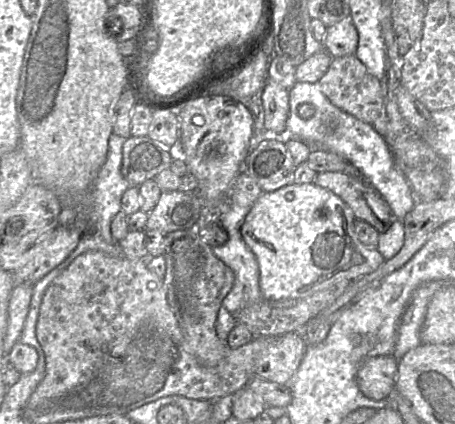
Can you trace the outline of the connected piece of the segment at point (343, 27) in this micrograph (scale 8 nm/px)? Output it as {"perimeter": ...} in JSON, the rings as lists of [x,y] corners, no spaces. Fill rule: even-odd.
{"perimeter":[[[347,18],[328,27],[321,43],[333,58],[337,58],[354,55],[358,41],[358,31],[352,19]]]}

